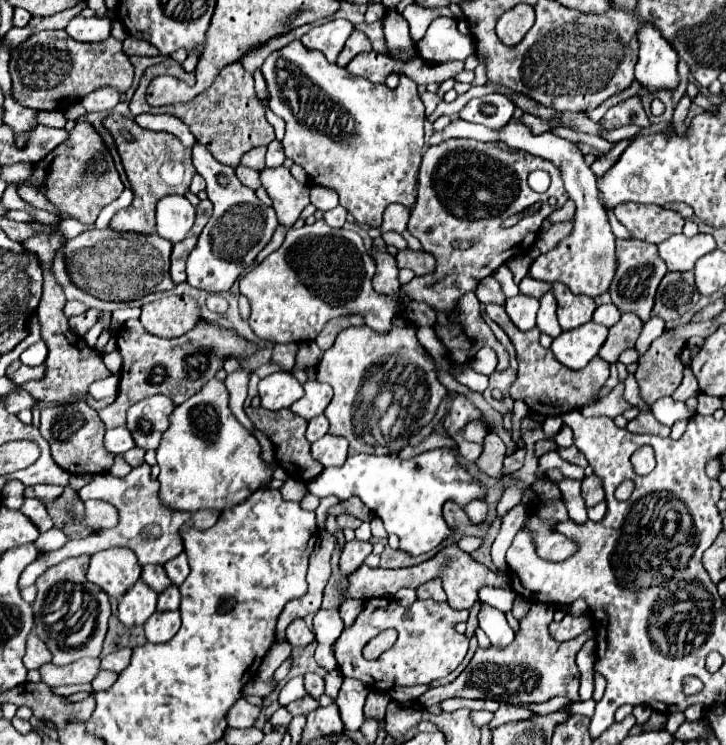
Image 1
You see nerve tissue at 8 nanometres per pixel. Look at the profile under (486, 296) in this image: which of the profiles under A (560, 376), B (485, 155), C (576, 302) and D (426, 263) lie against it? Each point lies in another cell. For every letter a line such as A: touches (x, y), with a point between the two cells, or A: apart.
A: touches (493, 303)
B: touches (480, 280)
C: apart
D: apart

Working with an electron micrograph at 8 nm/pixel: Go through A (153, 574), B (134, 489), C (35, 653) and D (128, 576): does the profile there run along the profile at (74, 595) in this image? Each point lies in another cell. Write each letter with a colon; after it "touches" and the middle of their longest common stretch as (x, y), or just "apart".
A: apart
B: touches (58, 562)
C: touches (45, 644)
D: touches (91, 581)

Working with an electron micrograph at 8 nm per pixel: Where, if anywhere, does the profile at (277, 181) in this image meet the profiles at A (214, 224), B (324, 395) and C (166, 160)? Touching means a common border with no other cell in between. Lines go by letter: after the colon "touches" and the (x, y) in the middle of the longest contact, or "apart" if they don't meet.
A: touches (275, 213)
B: apart
C: apart

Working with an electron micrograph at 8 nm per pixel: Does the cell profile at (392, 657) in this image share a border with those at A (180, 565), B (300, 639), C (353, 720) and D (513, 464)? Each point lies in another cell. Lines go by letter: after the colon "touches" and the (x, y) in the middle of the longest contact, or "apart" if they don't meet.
A: apart
B: apart
C: touches (360, 681)
D: apart

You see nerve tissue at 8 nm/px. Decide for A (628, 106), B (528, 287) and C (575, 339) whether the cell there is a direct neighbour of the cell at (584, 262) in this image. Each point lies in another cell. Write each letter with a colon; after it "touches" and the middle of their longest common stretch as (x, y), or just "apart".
A: apart
B: touches (539, 279)
C: apart

